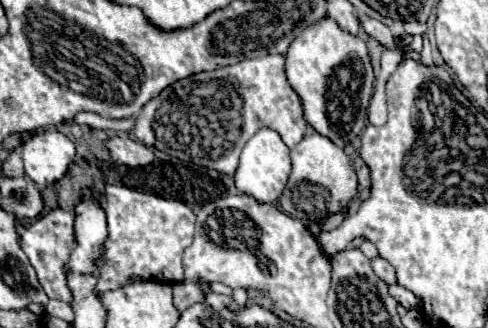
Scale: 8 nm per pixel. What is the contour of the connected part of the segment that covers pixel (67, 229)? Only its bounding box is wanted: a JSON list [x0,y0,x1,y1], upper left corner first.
[20,209,74,303]

